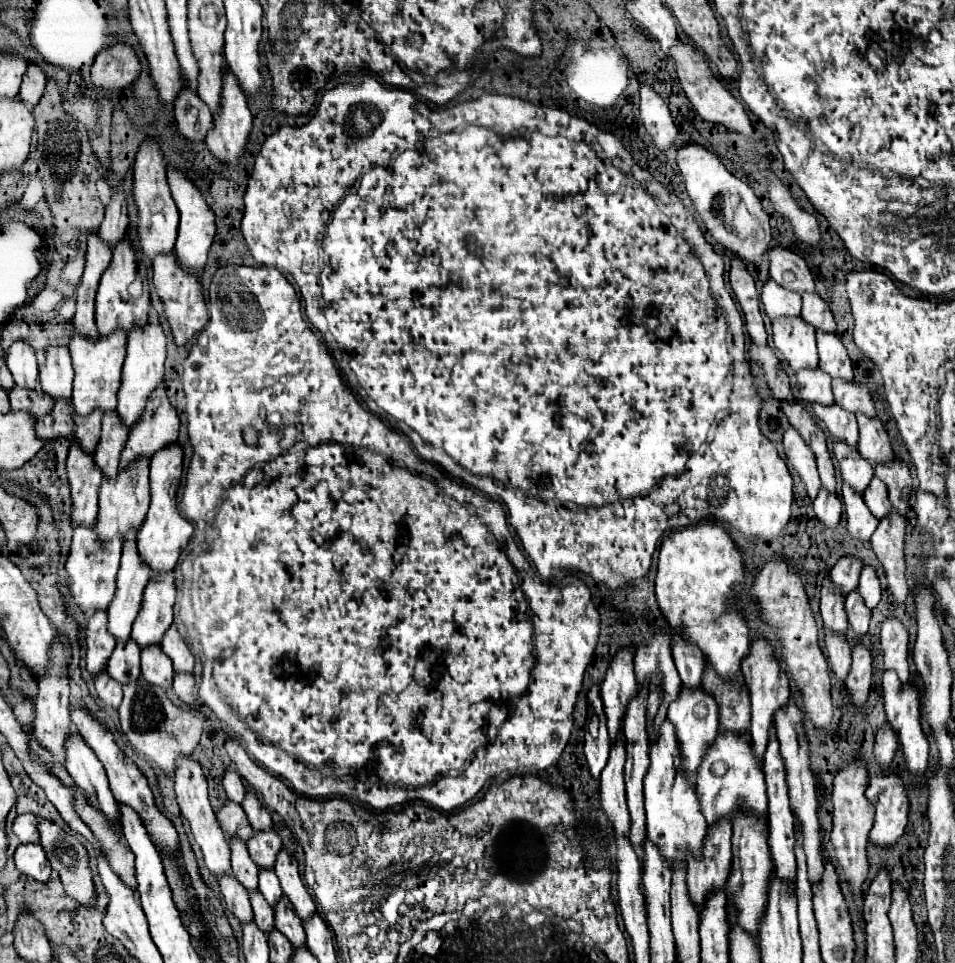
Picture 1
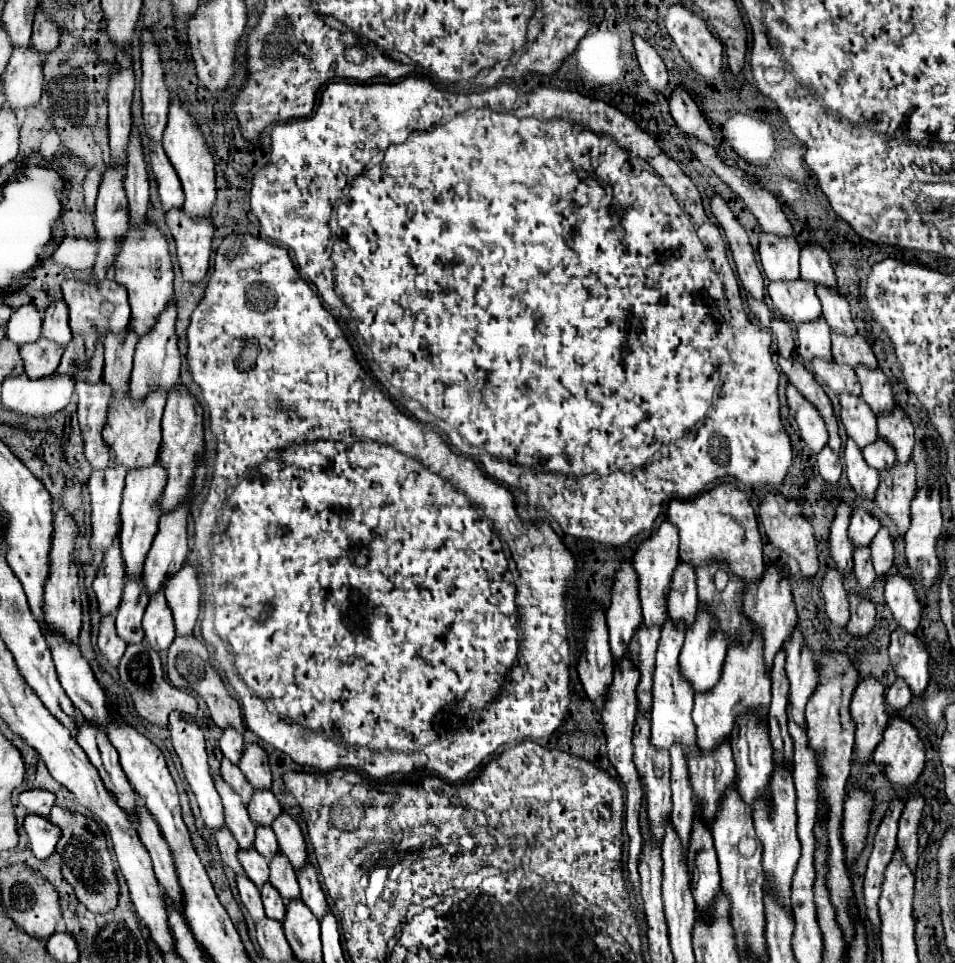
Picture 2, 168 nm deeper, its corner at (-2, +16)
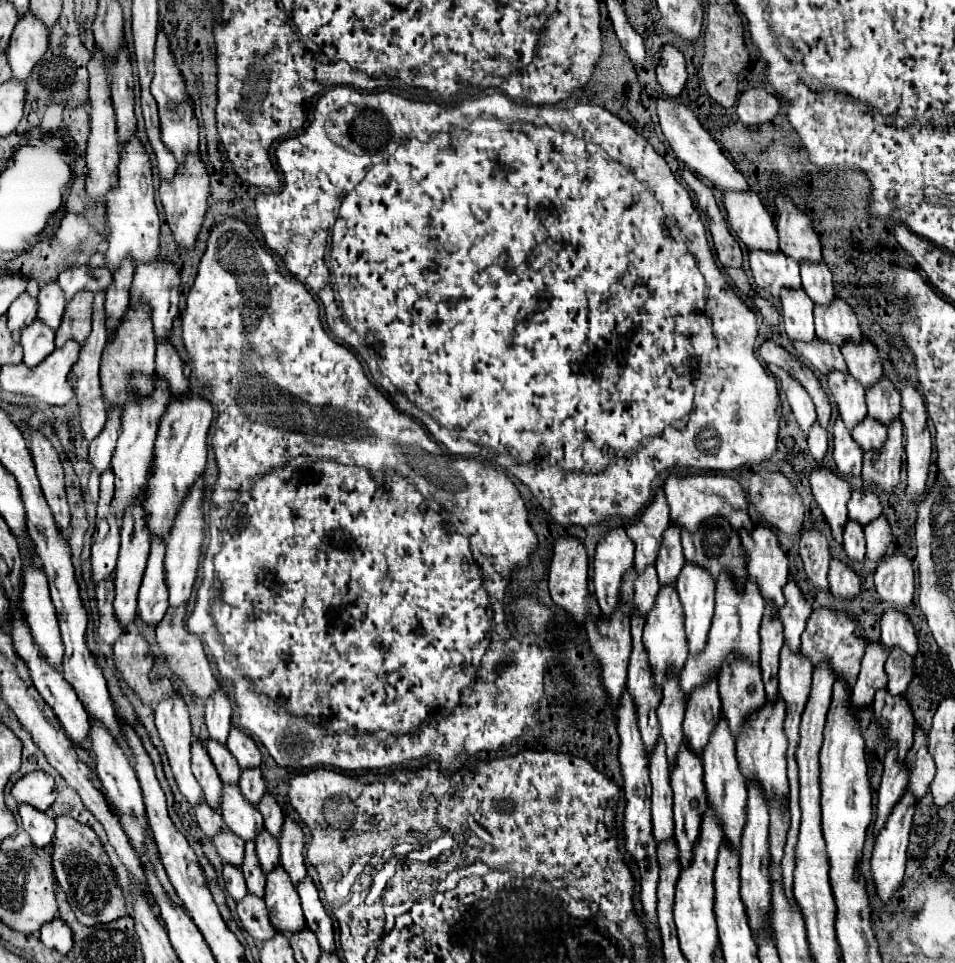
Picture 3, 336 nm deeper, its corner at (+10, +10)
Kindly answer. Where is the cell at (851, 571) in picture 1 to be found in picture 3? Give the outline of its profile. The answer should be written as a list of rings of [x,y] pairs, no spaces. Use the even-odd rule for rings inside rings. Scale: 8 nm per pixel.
[[[862,488],[862,490],[852,492],[852,498],[848,502],[850,520],[856,520],[862,526],[866,526],[868,522],[876,520],[880,514],[882,514],[882,504],[872,488]]]

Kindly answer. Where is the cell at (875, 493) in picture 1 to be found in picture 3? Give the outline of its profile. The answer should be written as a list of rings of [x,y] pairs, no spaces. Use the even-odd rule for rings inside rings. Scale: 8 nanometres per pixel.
[[[870,416],[864,418],[864,422],[856,426],[856,430],[852,430],[852,438],[862,448],[862,452],[880,450],[886,442],[886,434],[886,428],[882,428],[880,422],[876,424],[876,420],[872,420]]]

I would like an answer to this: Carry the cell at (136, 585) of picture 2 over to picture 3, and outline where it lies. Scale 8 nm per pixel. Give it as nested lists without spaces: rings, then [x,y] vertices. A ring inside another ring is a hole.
[[[142,504],[136,506],[136,510],[130,510],[124,520],[122,520],[122,544],[120,544],[120,556],[118,556],[118,566],[114,574],[114,586],[116,586],[116,598],[114,598],[114,614],[124,632],[128,626],[136,620],[136,598],[138,598],[138,588],[146,570],[146,560],[150,552],[150,538],[148,532],[144,530],[144,508]]]

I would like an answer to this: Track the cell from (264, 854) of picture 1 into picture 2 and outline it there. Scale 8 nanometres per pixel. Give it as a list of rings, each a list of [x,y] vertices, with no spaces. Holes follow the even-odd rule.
[[[256,790],[248,802],[248,814],[254,824],[272,824],[272,820],[282,812],[280,802],[270,790]]]

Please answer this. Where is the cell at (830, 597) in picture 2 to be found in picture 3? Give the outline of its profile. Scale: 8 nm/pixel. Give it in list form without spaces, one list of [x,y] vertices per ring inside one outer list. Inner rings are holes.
[[[802,532],[800,534],[800,556],[804,562],[804,572],[810,584],[828,592],[828,564],[830,564],[830,548],[828,538],[820,532]]]

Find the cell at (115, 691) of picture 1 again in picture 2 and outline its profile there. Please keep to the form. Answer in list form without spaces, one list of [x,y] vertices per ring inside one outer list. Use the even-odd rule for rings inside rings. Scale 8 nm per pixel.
[[[108,614],[102,624],[100,624],[100,634],[98,634],[98,648],[100,652],[112,662],[118,664],[120,656],[126,650],[126,642],[116,634],[116,626],[114,626],[114,616],[116,614]]]

